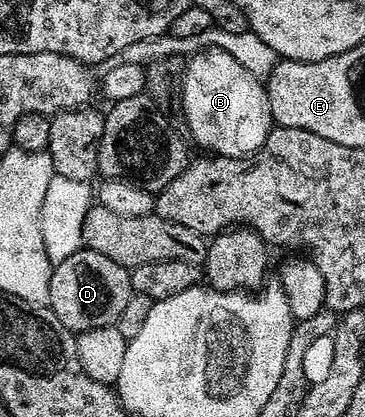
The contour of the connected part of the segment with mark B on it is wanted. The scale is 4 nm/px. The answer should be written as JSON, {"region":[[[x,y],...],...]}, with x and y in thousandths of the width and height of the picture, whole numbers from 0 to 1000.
{"region":[[[562,118],[512,149],[499,182],[499,261],[507,300],[564,365],[608,376],[677,376],[729,341],[751,302],[718,192],[688,180],[608,118]]]}

